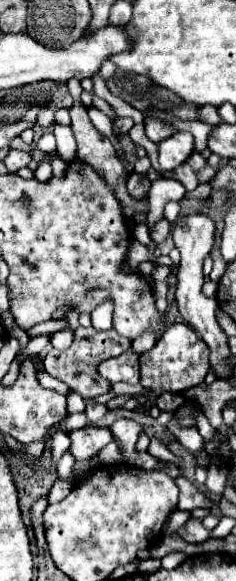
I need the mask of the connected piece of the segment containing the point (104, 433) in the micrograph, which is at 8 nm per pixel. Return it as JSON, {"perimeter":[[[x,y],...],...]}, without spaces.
{"perimeter":[[[87,426],[81,430],[71,432],[71,452],[77,462],[95,458],[97,452],[113,440],[113,434],[109,428],[99,428],[99,426]]]}

